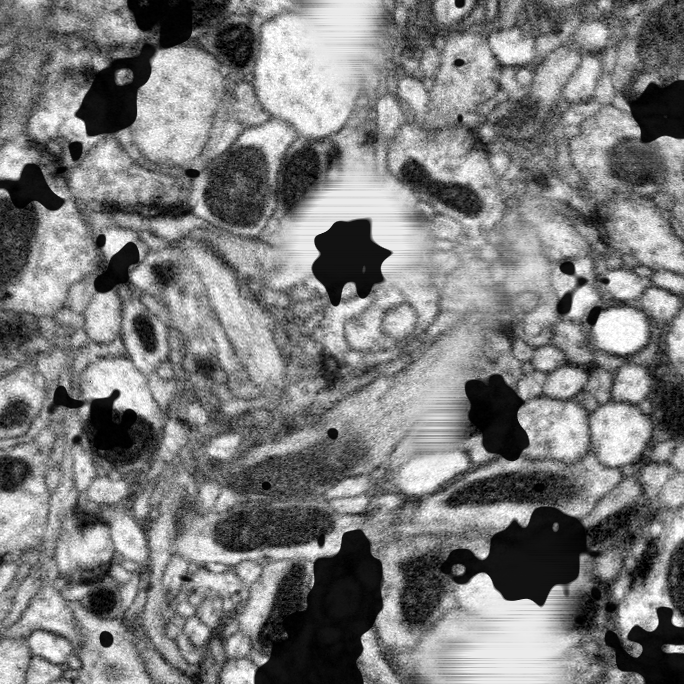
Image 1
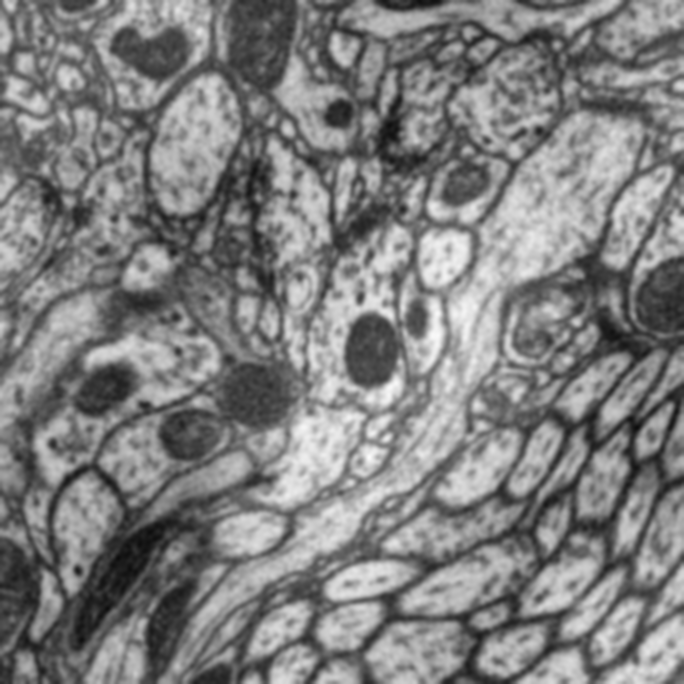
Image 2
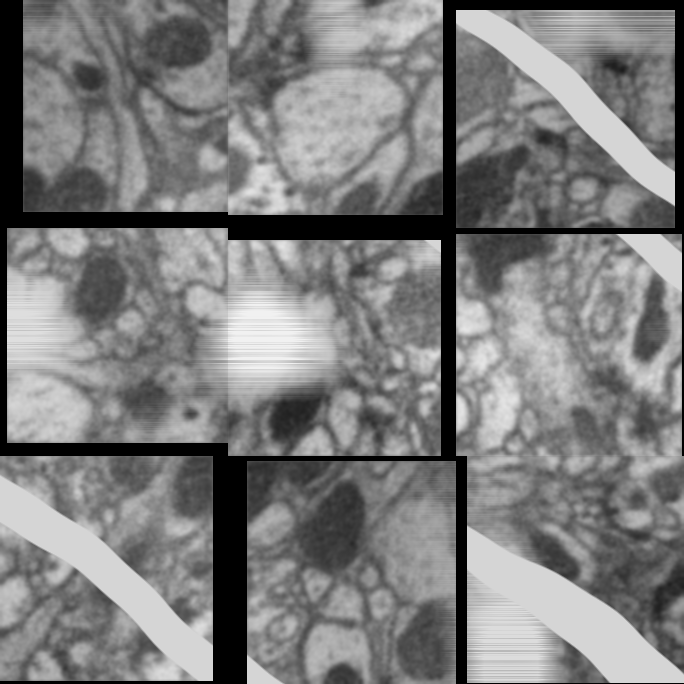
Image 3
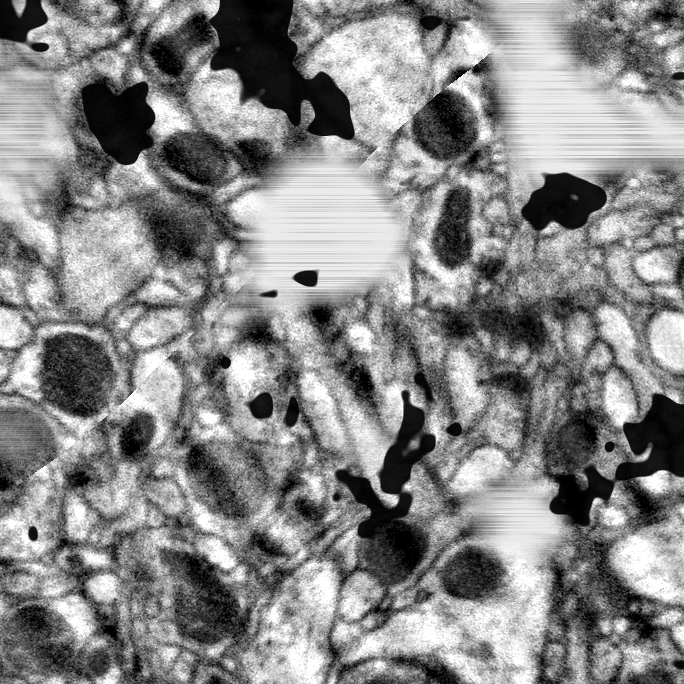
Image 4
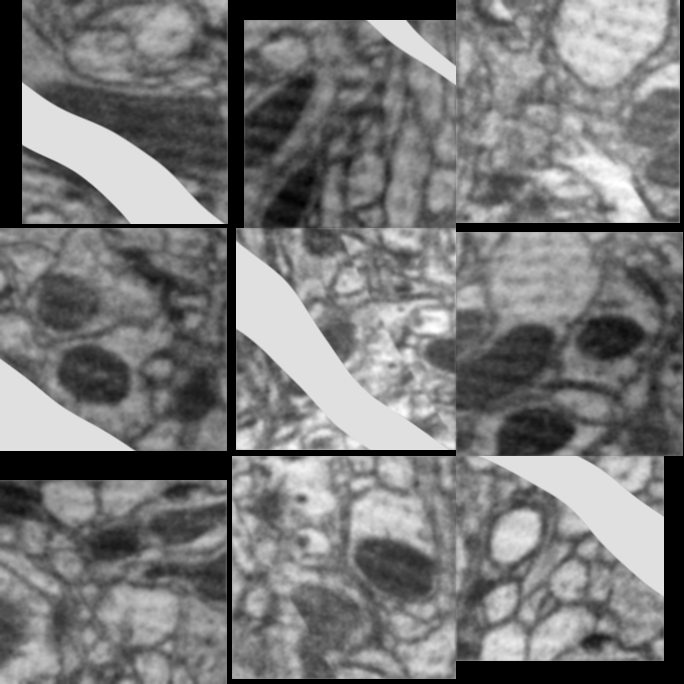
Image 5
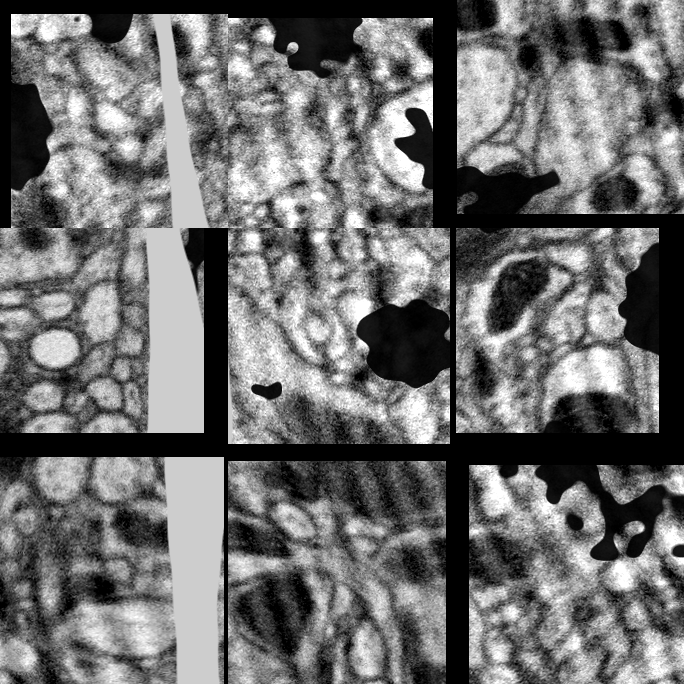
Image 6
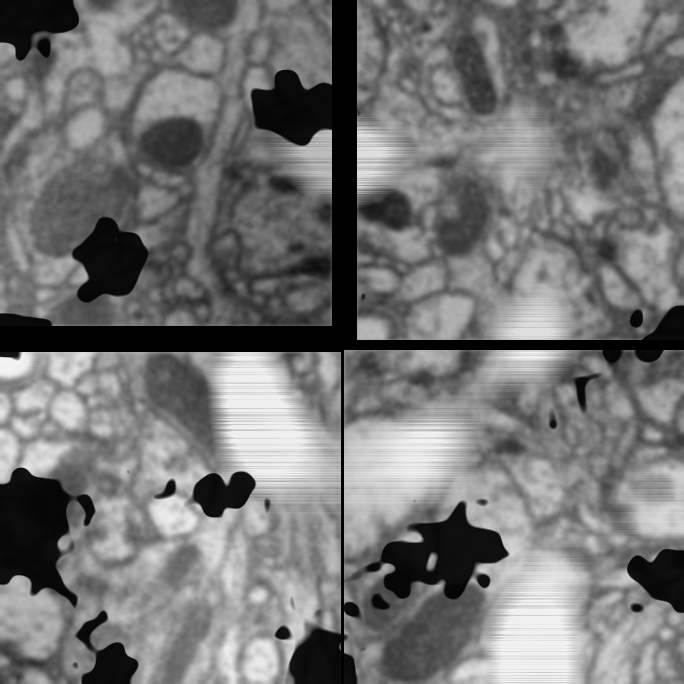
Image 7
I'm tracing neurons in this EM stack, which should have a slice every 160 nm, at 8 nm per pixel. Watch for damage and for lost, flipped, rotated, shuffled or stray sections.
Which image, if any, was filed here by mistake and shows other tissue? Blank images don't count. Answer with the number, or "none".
2

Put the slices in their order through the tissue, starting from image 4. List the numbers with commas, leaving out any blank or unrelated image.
4, 3, 7, 5, 6, 1

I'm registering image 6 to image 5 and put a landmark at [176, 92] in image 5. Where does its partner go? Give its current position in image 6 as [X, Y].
[362, 401]

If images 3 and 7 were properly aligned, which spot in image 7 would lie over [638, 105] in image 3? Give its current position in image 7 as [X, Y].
[242, 238]

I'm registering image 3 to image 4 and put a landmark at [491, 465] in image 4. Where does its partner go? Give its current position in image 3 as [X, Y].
[200, 304]

